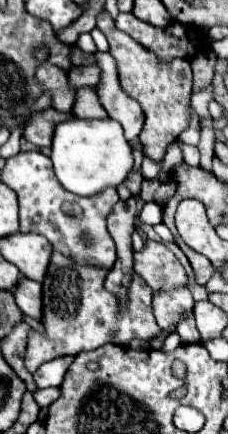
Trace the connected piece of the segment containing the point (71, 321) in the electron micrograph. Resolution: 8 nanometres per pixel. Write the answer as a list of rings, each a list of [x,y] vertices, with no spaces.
[[[52,253],[48,275],[42,283],[44,287],[44,319],[42,325],[46,333],[30,333],[26,349],[26,367],[36,371],[42,363],[60,357],[60,355],[78,355],[82,351],[92,351],[110,341],[124,345],[128,339],[138,337],[150,341],[154,337],[164,337],[166,331],[158,327],[152,313],[152,295],[150,287],[138,279],[136,273],[128,289],[128,305],[124,311],[118,311],[118,299],[104,289],[104,269],[76,265],[72,259],[62,253]]]

